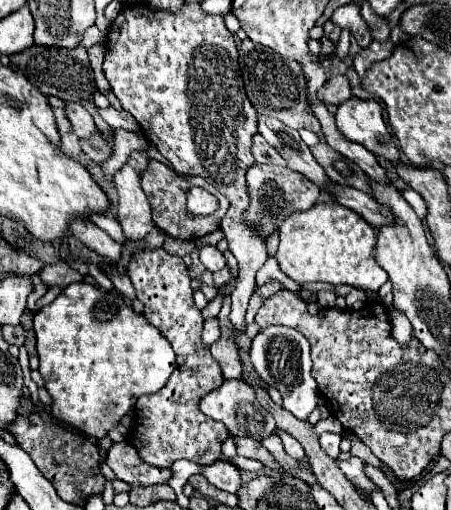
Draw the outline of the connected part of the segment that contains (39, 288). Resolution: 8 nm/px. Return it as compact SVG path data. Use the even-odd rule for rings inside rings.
M33 274L33 276L31 276L31 282L33 282L33 290L31 290L31 294L29 294L27 302L29 302L31 310L35 310L35 302L37 302L37 298L41 298L41 296L47 292L47 286L39 280L39 276L37 276L37 274Z

